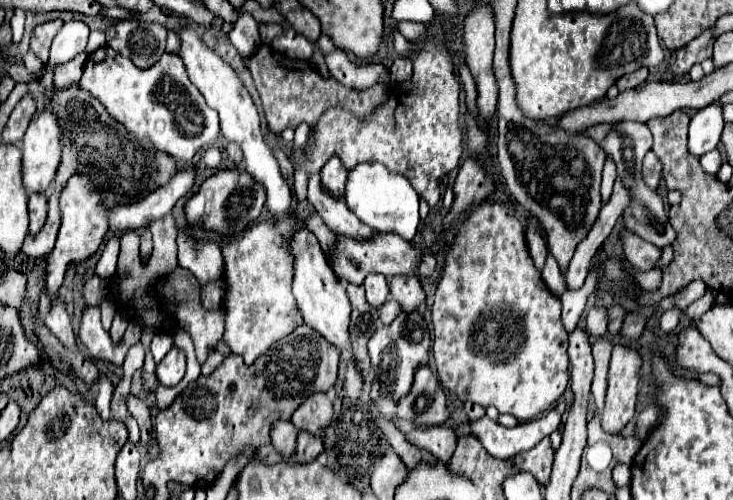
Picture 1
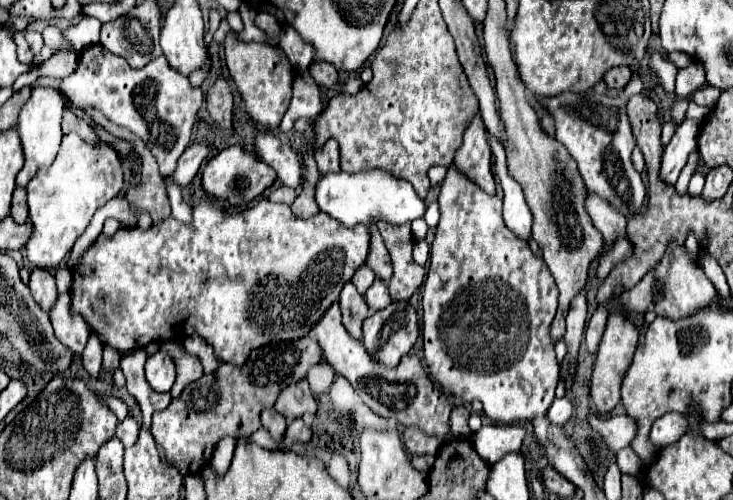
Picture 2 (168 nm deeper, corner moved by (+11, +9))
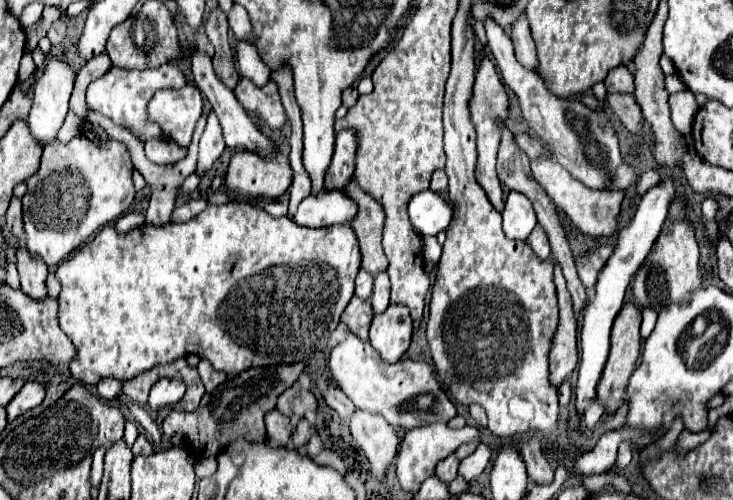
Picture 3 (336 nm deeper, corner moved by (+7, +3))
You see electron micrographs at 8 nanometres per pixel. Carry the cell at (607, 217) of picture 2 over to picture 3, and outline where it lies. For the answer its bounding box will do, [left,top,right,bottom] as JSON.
[530,156,624,236]

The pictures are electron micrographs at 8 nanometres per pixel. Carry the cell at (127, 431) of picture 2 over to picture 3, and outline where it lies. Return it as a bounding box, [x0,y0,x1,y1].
[132,434,154,456]

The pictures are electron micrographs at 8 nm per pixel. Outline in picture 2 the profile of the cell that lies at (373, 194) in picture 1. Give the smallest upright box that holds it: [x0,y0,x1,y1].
[316,168,424,224]

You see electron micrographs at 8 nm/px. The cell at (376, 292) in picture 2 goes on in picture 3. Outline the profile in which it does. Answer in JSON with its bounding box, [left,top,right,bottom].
[372,272,390,314]

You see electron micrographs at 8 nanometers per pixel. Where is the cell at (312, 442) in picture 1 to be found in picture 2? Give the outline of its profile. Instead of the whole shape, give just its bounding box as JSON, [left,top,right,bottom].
[286,418,312,442]

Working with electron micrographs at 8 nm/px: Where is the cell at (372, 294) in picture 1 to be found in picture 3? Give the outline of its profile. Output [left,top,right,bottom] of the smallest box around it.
[356,270,374,300]

